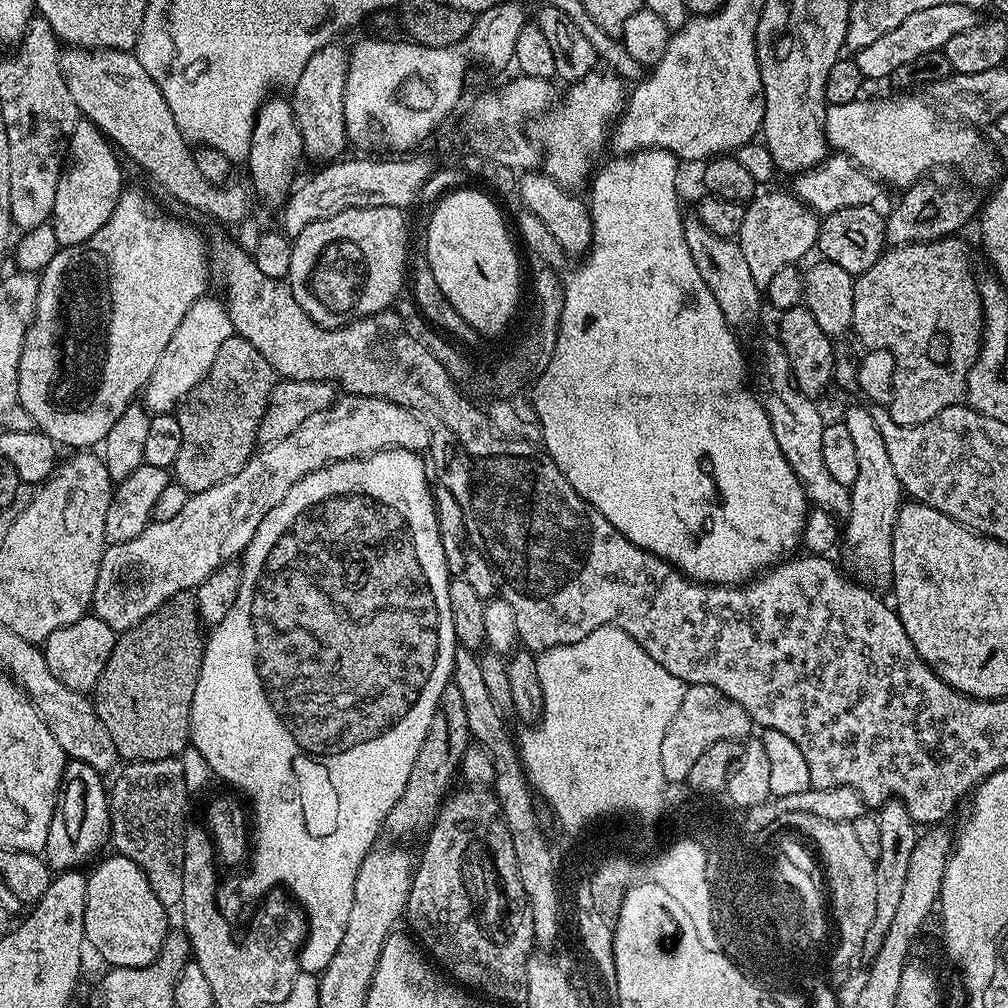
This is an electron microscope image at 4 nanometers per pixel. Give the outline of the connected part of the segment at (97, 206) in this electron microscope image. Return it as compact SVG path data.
M81 120L74 126L74 134L68 139L68 154L64 171L58 178L58 190L54 194L54 210L50 223L54 238L58 238L61 248L86 242L114 214L114 206L126 187L120 173L120 160L117 149L92 120Z

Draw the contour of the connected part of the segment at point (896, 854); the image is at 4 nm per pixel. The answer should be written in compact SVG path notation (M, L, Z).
M893 798L880 805L876 820L879 827L879 843L881 843L882 847L879 850L876 865L874 866L874 922L866 934L862 949L863 955L865 957L868 955L868 958L876 957L882 942L886 938L886 930L890 930L890 922L894 922L894 914L898 910L898 905L902 899L902 889L906 883L906 874L910 867L910 854L914 854L914 846L918 839L918 825L912 819L910 810L906 810L906 806L900 800Z

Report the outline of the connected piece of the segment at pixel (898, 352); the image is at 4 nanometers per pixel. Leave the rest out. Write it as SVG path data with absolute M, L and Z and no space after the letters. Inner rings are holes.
M953 234L945 236L943 240L927 240L921 244L898 244L889 247L866 270L862 275L854 279L854 322L852 323L852 332L865 345L865 349L886 350L894 358L896 369L894 370L894 394L892 400L886 405L888 413L902 426L914 426L934 418L942 410L950 406L961 403L965 399L968 391L968 375L974 366L974 362L980 356L980 335L984 329L984 315L982 314L982 302L980 301L980 291L976 285L978 279L977 273L972 273L972 256L968 253L966 245L960 241L959 235Z

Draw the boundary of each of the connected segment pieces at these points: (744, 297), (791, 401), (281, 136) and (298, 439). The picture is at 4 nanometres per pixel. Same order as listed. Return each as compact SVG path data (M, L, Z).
M695 214L684 216L684 237L686 246L690 246L694 266L698 266L698 274L702 274L702 282L710 286L710 294L714 294L714 302L718 302L718 310L722 310L728 325L740 334L750 331L760 320L762 289L754 282L739 243L735 239L706 230L706 226L702 226L700 217Z
M775 335L768 336L764 340L764 357L761 358L760 369L756 372L754 392L770 418L770 426L774 430L778 450L782 450L794 474L798 474L809 501L815 507L824 508L833 514L847 513L849 485L836 481L826 467L825 460L822 459L822 430L826 417L820 413L820 408L816 405L819 403L815 399L796 389L796 380L792 377L788 355Z
M275 96L265 100L256 115L246 167L252 175L253 185L251 184L251 187L255 195L259 199L261 196L270 207L279 209L297 183L296 167L300 164L300 156L305 155L305 150L300 133L300 123L297 122L292 112L291 99L284 97L283 100L282 97Z
M351 394L341 395L333 403L332 407L310 414L310 418L306 418L306 422L302 422L302 426L298 426L298 430L294 430L294 434L286 434L286 438L273 440L267 446L261 447L259 451L245 462L242 470L238 470L238 474L226 478L226 482L218 482L218 486L210 486L210 490L191 493L185 506L174 518L149 524L146 530L142 530L142 534L138 534L138 538L130 538L130 542L108 544L102 554L102 562L98 570L98 582L94 586L91 611L98 618L102 618L102 622L106 622L106 626L110 626L117 634L126 632L128 629L133 628L134 625L139 624L140 621L145 620L151 612L157 612L174 594L185 590L195 590L218 566L222 566L227 560L236 560L254 538L254 530L258 530L262 518L266 518L266 514L270 514L270 510L274 510L274 506L278 506L278 502L282 502L282 498L286 498L286 493L290 490L290 486L294 486L302 478L306 478L306 474L310 474L314 470L322 470L327 464L337 464L340 460L354 460L357 456L368 456L371 452L384 452L388 448L405 448L411 452L423 453L430 445L431 436L428 433L428 425L415 412L377 396L361 396L357 400L357 397Z

